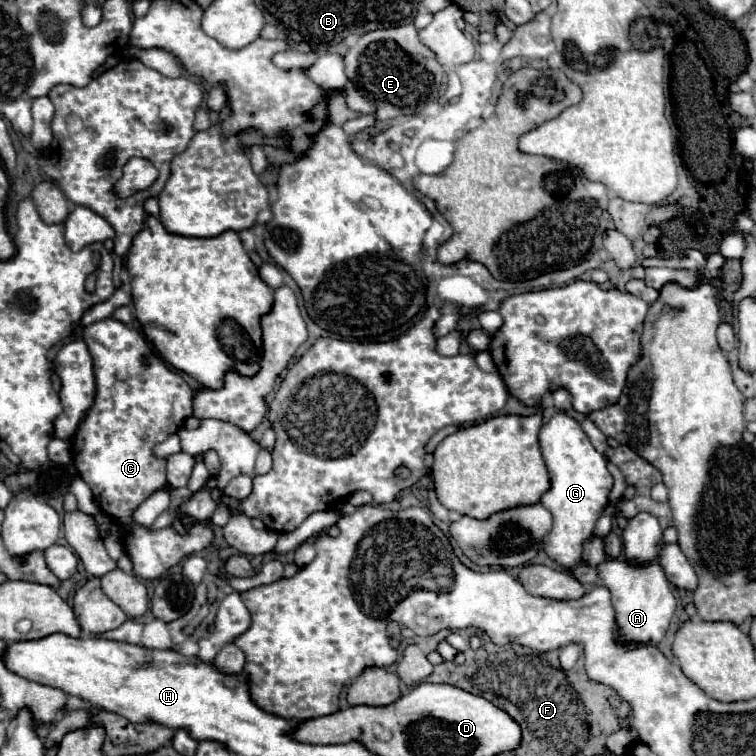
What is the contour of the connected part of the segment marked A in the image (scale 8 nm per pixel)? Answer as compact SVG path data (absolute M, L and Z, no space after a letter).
M603 561L597 565L597 573L599 573L599 583L603 583L611 591L617 641L621 645L627 643L657 645L665 637L665 631L677 607L671 583L667 581L659 563L653 561L647 567L633 567L625 561Z

